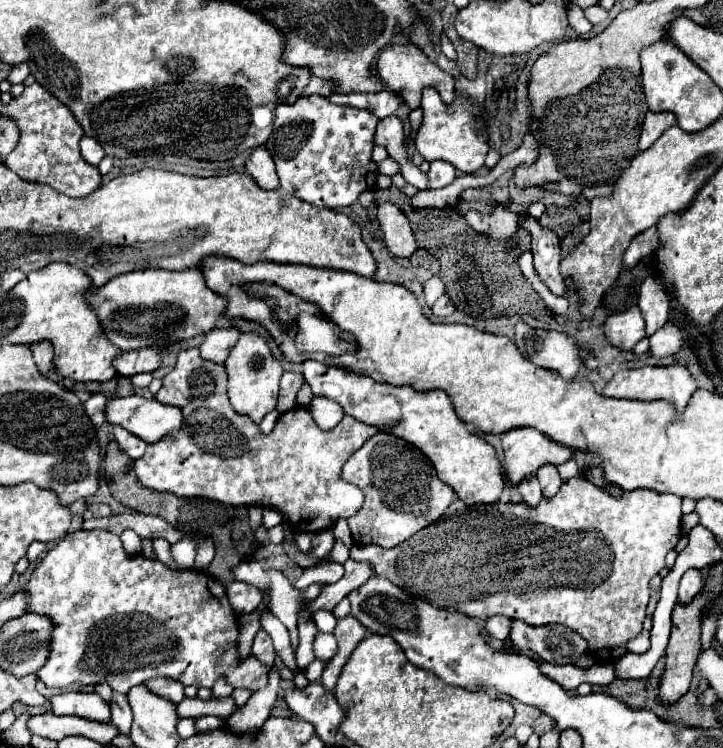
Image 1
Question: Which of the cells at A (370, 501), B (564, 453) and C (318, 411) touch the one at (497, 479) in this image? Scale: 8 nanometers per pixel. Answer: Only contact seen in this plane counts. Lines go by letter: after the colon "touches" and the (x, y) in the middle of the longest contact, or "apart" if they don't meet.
A: touches (425, 455)
B: touches (503, 475)
C: touches (333, 401)

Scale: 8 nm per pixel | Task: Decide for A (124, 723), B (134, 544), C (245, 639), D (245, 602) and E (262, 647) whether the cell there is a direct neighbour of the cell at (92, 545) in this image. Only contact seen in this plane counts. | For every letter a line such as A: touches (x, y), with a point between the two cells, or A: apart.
A: touches (119, 692)
B: touches (124, 549)
C: touches (236, 643)
D: touches (232, 608)
E: touches (260, 662)

